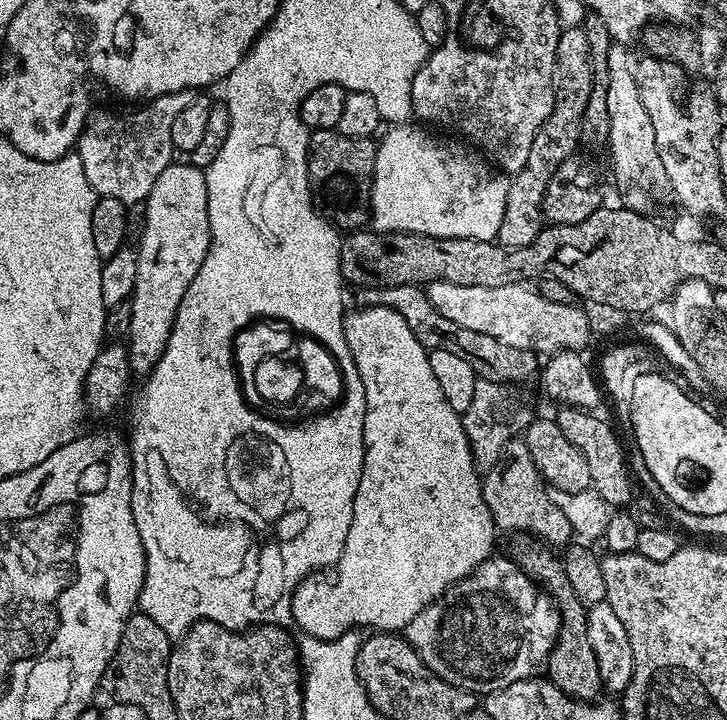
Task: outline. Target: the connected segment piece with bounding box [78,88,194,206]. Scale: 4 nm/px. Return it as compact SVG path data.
M187 88L155 96L133 107L133 112L96 110L89 115L80 135L78 155L82 158L82 170L86 170L86 182L90 182L97 197L118 198L126 206L147 201L154 182L158 182L158 174L174 163L170 126L174 126L174 118L190 106L193 98L193 89Z

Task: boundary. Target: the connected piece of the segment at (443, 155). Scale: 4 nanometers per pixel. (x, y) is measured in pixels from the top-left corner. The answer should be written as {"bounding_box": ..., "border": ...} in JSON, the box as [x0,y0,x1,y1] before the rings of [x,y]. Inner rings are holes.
{"bounding_box":[370,122,509,241],"border":[[[416,122],[396,124],[384,137],[379,137],[370,197],[371,227],[378,232],[413,232],[419,236],[495,241],[498,226],[502,226],[502,214],[506,214],[509,177],[503,172],[488,172],[488,167],[480,164],[472,152],[452,148],[452,138],[435,136],[419,126],[424,127]]]}

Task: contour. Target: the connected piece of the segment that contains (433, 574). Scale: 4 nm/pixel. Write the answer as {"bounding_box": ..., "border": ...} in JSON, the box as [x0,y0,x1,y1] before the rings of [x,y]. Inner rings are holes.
{"bounding_box":[292,304,498,640],"border":[[[384,304],[363,306],[357,312],[349,311],[344,318],[344,333],[346,334],[346,346],[350,346],[350,354],[354,358],[354,366],[362,378],[362,386],[366,394],[366,414],[364,415],[364,465],[362,466],[362,478],[358,482],[358,494],[354,494],[354,514],[350,522],[350,534],[346,534],[346,546],[342,550],[340,560],[334,565],[336,581],[331,584],[328,580],[316,580],[315,575],[309,574],[292,592],[292,619],[295,627],[301,628],[304,636],[313,636],[316,640],[336,640],[343,632],[351,632],[353,629],[365,630],[372,628],[376,632],[399,633],[426,606],[430,606],[452,584],[456,584],[462,578],[470,575],[484,560],[493,555],[492,543],[498,537],[498,529],[492,521],[490,510],[484,501],[482,494],[482,476],[476,471],[470,444],[466,438],[464,421],[461,413],[458,413],[447,402],[438,378],[434,376],[428,361],[429,349],[414,338],[414,330],[406,326],[406,318],[398,314],[392,308]]]}

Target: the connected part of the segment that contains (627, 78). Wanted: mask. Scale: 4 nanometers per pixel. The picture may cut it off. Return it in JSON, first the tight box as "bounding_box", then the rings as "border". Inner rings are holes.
{"bounding_box":[606,42,668,213],"border":[[[615,42],[608,47],[610,86],[607,87],[607,109],[610,112],[610,132],[606,148],[612,151],[612,176],[624,195],[623,203],[636,212],[647,213],[652,199],[660,191],[665,191],[668,179],[666,170],[662,170],[662,158],[658,158],[654,126],[650,126],[650,114],[646,114],[646,106],[642,106],[634,75],[634,60],[628,57],[628,51],[625,45]]]}

